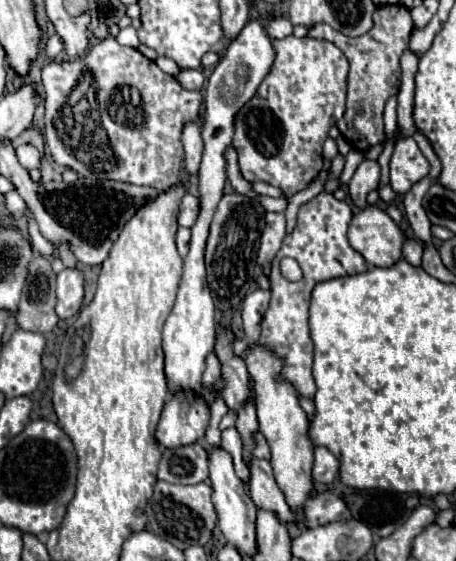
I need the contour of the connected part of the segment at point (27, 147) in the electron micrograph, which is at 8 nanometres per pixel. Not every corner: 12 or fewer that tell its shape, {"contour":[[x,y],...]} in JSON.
{"contour":[[32,144],[16,148],[26,170],[40,168],[42,154]]}

